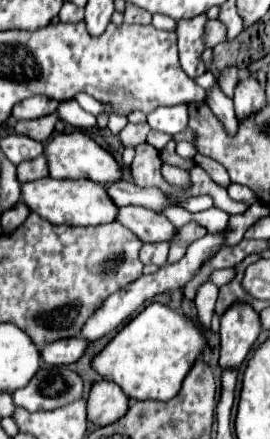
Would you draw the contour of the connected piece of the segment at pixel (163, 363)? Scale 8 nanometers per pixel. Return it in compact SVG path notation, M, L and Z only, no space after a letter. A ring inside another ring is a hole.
M150 303L92 359L92 367L104 379L116 381L132 399L170 401L206 347L208 337L198 321L170 305Z

